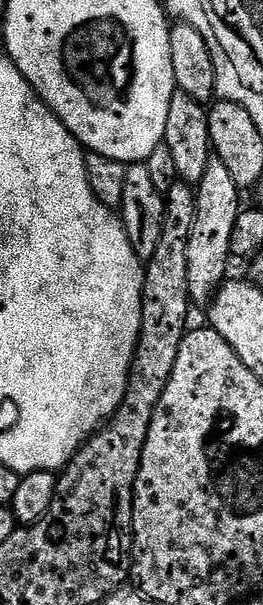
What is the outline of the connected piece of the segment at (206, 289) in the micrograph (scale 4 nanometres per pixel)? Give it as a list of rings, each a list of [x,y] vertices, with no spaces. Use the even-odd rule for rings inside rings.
[[[216,157],[211,158],[204,177],[196,185],[198,212],[188,241],[188,289],[191,300],[209,300],[227,278],[226,266],[232,263],[230,242],[232,229],[238,220],[240,189],[232,181],[232,173]],[[226,275],[226,276],[225,276]]]

